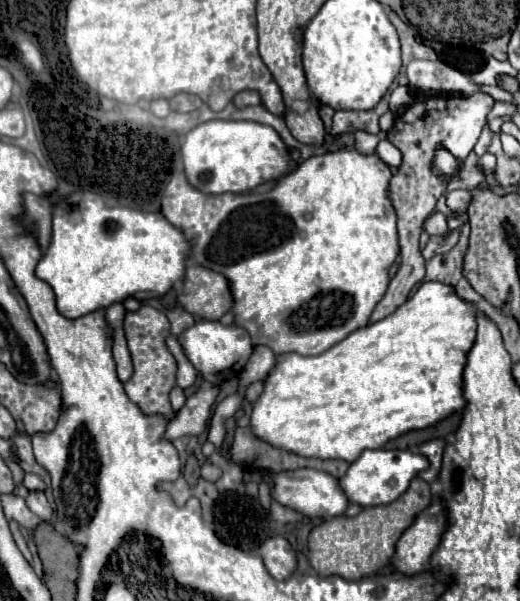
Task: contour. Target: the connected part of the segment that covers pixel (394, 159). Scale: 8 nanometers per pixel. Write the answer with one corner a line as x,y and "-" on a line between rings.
385,139
379,141
376,153
389,167
397,167
401,163
401,153
389,141
385,141

